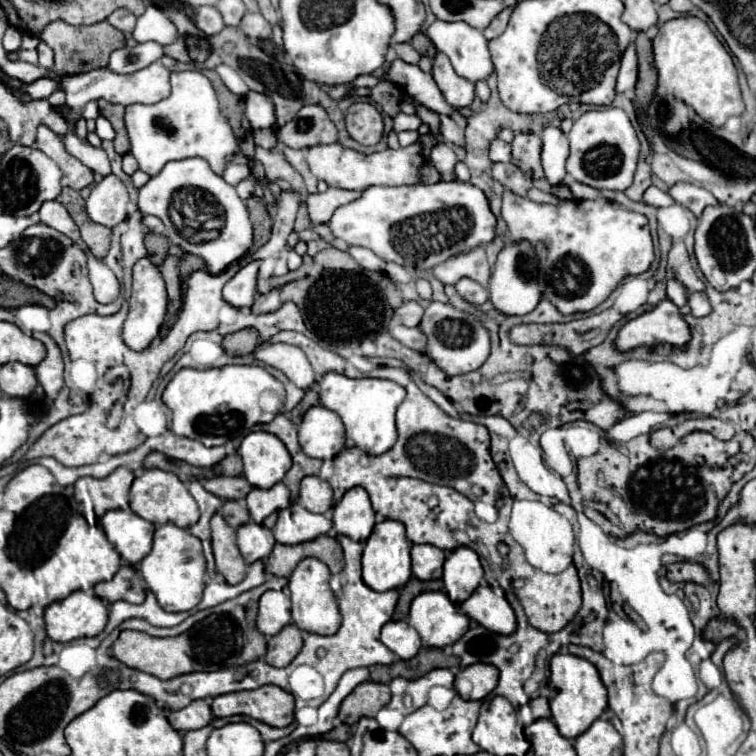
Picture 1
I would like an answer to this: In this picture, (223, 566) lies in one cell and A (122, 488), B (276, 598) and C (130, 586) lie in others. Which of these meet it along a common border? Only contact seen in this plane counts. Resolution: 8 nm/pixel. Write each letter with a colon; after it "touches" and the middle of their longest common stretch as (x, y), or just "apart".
A: apart
B: apart
C: apart

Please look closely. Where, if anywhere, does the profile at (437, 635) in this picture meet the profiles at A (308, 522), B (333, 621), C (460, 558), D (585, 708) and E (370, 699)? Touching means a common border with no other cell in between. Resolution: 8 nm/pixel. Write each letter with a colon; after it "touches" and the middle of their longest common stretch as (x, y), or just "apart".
A: apart
B: apart
C: touches (450, 598)
D: apart
E: apart

